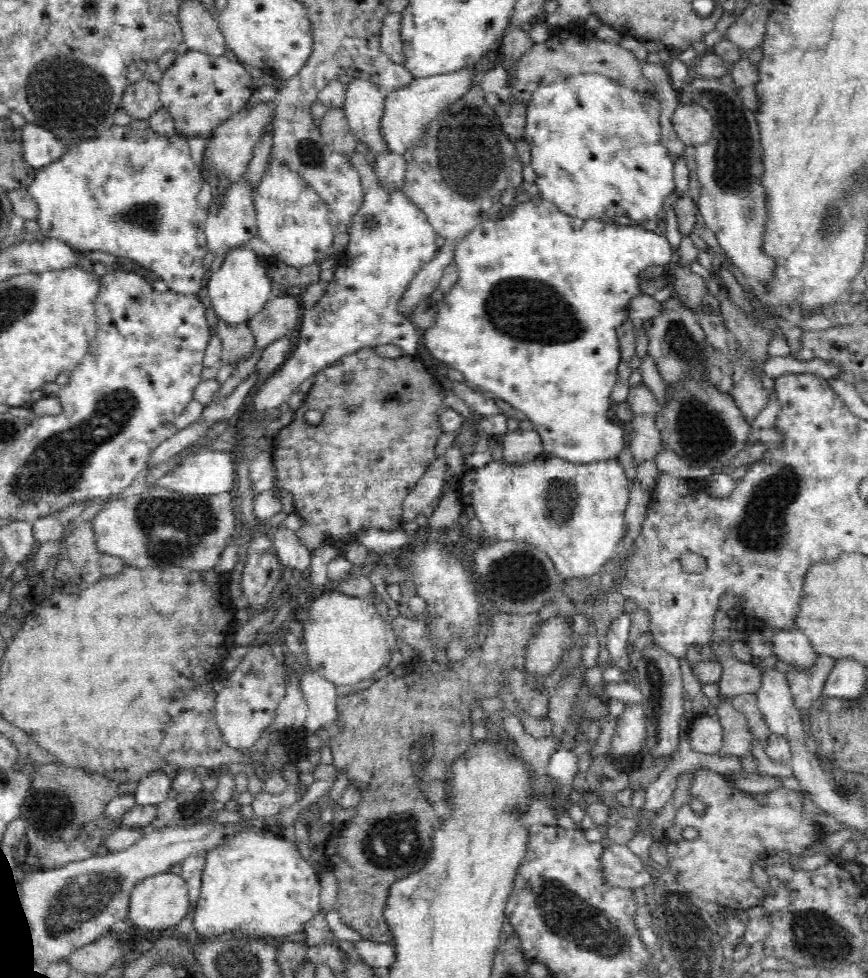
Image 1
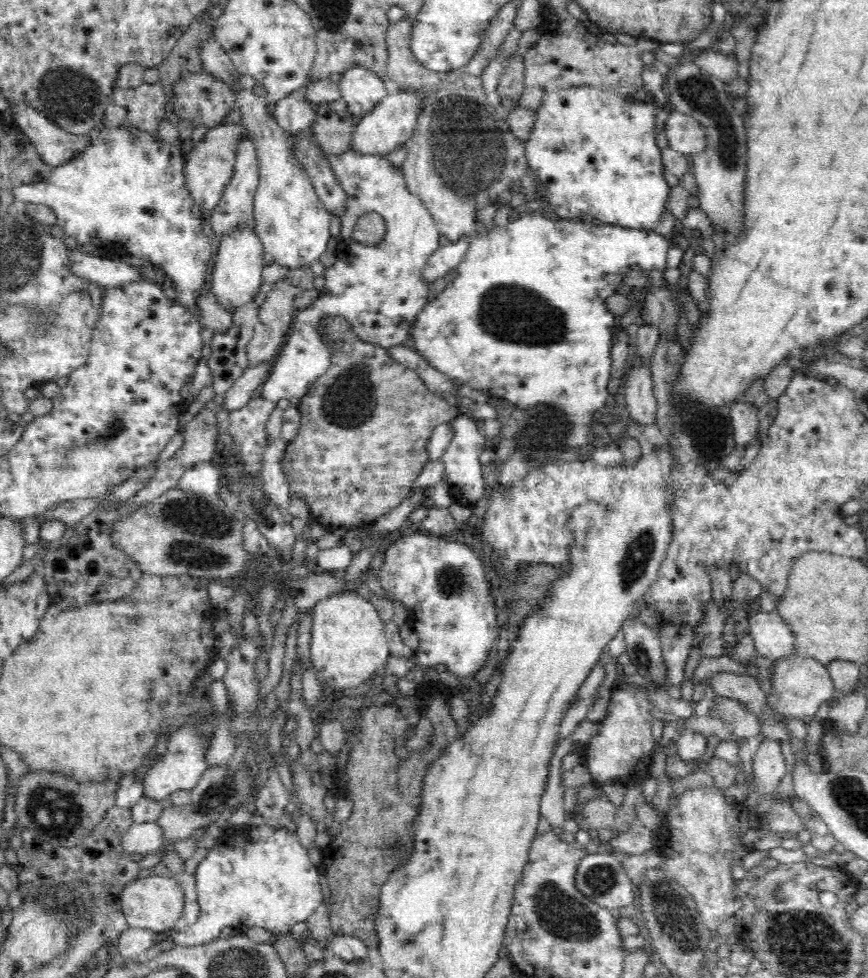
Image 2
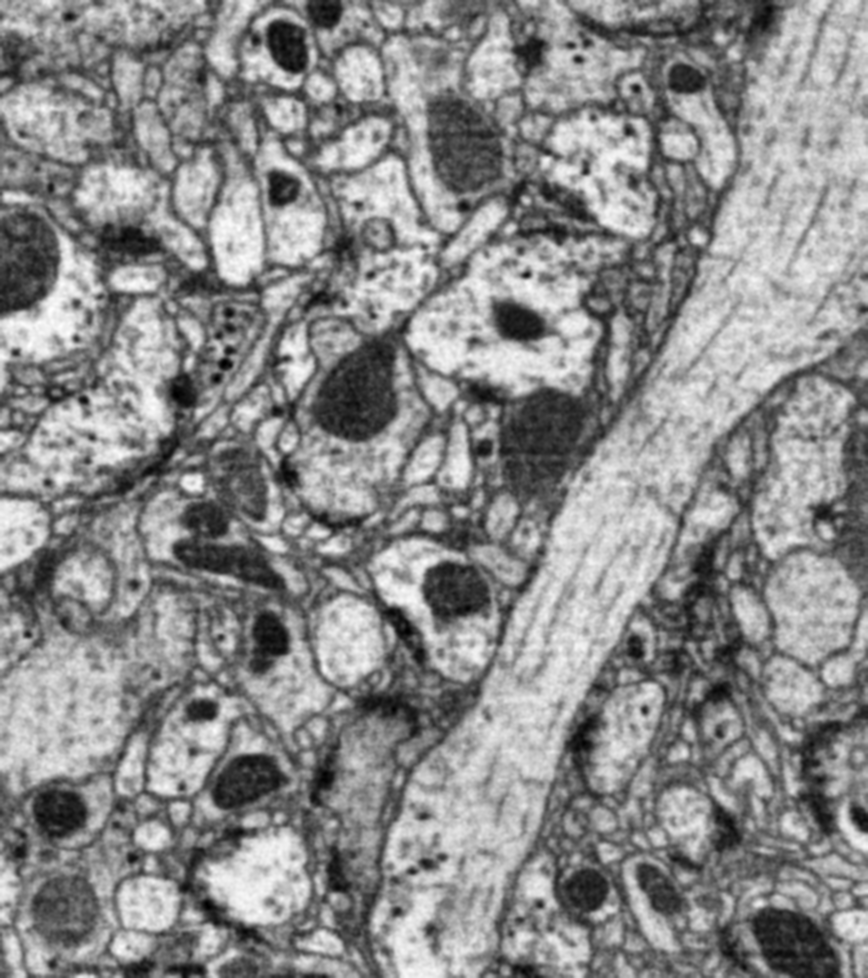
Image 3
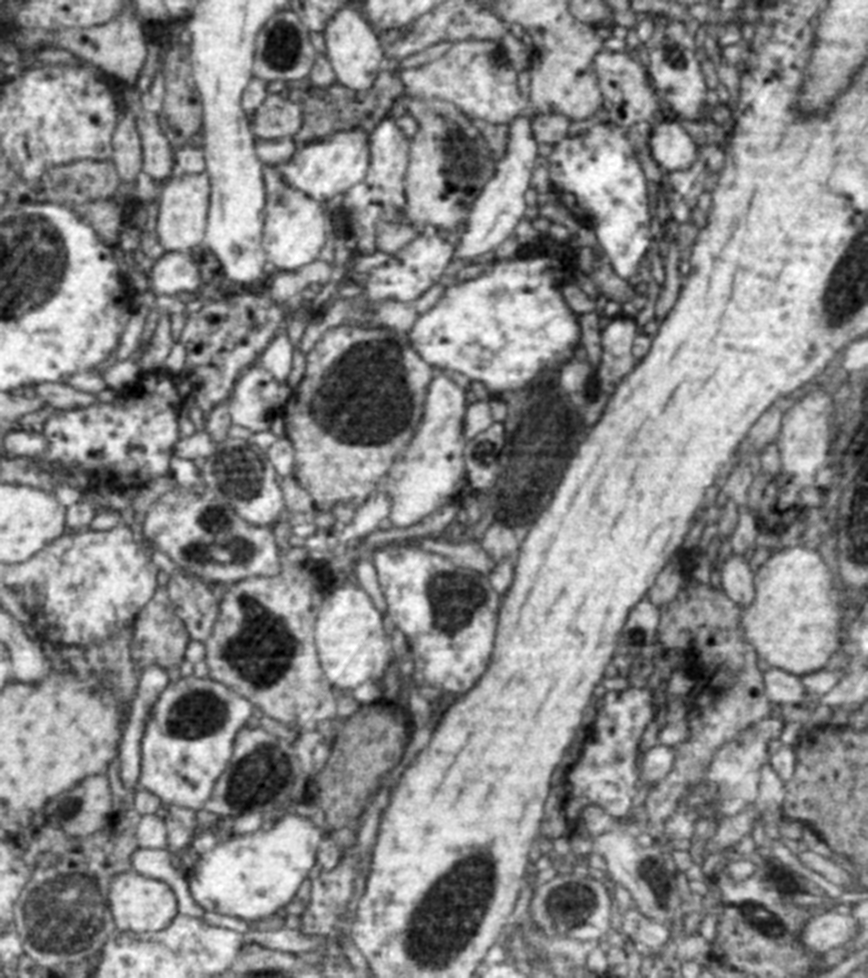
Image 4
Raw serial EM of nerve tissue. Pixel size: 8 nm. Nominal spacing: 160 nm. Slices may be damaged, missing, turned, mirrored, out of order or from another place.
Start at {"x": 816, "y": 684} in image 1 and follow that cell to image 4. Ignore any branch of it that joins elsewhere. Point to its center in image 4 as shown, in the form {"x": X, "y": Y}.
{"x": 782, "y": 687}

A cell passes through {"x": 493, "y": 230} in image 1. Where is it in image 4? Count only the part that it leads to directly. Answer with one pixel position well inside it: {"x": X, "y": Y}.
{"x": 507, "y": 326}

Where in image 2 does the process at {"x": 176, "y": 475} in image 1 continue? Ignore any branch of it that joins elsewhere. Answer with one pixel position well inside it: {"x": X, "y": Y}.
{"x": 204, "y": 479}

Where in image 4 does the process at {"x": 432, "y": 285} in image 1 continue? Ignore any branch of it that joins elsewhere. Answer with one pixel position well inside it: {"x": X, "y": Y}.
{"x": 502, "y": 205}

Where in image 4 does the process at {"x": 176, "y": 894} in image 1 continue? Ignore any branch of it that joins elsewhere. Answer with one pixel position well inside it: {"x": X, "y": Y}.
{"x": 141, "y": 905}

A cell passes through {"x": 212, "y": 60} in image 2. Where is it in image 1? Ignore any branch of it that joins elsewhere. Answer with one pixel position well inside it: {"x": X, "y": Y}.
{"x": 200, "y": 28}

